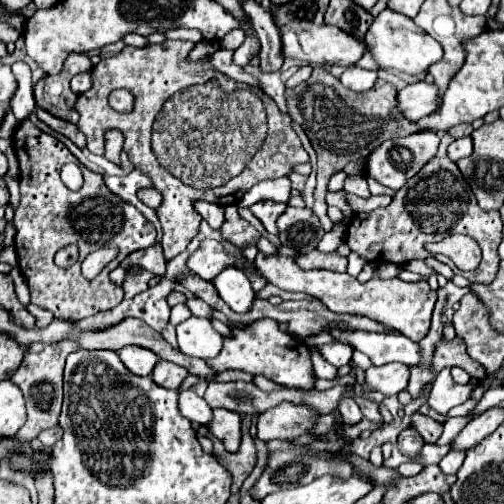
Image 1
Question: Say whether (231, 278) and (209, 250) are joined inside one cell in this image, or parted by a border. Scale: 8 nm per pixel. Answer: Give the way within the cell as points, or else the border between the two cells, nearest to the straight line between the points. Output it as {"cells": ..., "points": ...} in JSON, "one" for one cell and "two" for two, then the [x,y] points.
{"cells":"two","points":[[212,282],[222,272],[222,270],[226,270],[230,267],[238,268],[239,270],[242,270],[247,273]]}

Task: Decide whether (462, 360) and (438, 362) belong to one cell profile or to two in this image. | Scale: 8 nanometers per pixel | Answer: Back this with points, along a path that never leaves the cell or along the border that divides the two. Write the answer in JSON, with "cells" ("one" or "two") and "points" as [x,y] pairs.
{"cells":"one","points":[[450,360]]}

